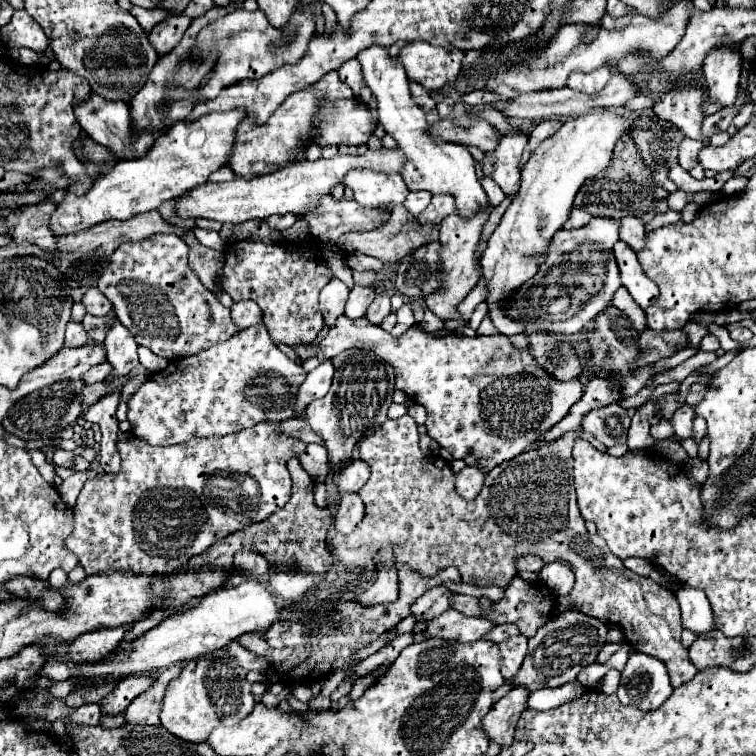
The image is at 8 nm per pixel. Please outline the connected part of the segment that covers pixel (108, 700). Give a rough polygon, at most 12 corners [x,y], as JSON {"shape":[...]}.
{"shape":[[152,675],[122,679],[102,699],[104,715],[122,713],[132,699],[154,685]]}

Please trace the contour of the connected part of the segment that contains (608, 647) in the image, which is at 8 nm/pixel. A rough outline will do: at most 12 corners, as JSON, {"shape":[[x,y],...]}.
{"shape":[[606,641],[598,661],[606,663],[622,645],[622,641]]}

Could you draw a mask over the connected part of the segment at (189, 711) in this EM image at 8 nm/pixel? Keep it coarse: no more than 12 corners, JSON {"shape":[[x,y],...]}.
{"shape":[[234,657],[188,661],[160,721],[202,743],[256,701]]}

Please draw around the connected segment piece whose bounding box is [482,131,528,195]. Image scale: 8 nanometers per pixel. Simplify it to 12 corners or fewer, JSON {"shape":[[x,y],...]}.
{"shape":[[526,131],[504,135],[484,155],[482,171],[516,195]]}

